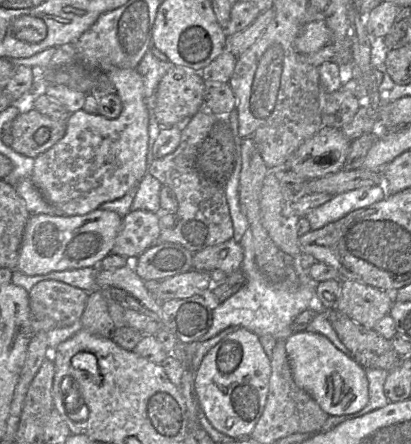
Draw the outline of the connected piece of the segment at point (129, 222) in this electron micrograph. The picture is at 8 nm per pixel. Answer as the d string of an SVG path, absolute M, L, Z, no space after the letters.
M145 210L130 211L123 217L112 253L137 259L155 244L160 232L159 214Z

